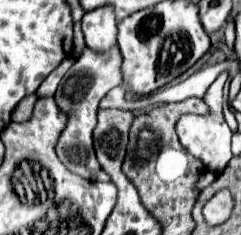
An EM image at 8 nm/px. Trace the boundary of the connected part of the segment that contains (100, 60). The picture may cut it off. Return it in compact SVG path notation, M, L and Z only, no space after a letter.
M89 48L83 50L83 54L75 60L73 64L73 58L65 58L45 80L43 84L37 88L37 98L45 98L45 96L53 96L55 94L55 102L59 104L59 110L69 116L69 122L67 122L67 128L65 132L61 132L59 140L57 140L57 156L59 160L67 166L67 170L87 178L87 180L99 180L99 176L103 174L101 172L101 166L95 158L95 150L93 150L93 128L97 124L97 108L99 108L99 100L115 86L121 84L121 72L119 72L119 66L121 66L121 54L119 54L119 48L111 48L109 52L103 52L103 54L97 54Z

